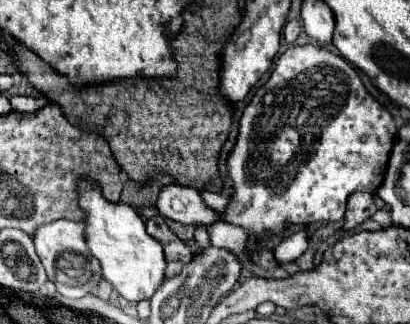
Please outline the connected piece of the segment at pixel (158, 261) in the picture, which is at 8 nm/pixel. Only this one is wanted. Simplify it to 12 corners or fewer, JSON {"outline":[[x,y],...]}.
{"outline":[[79,179],[89,251],[131,303],[165,281],[137,211]]}

